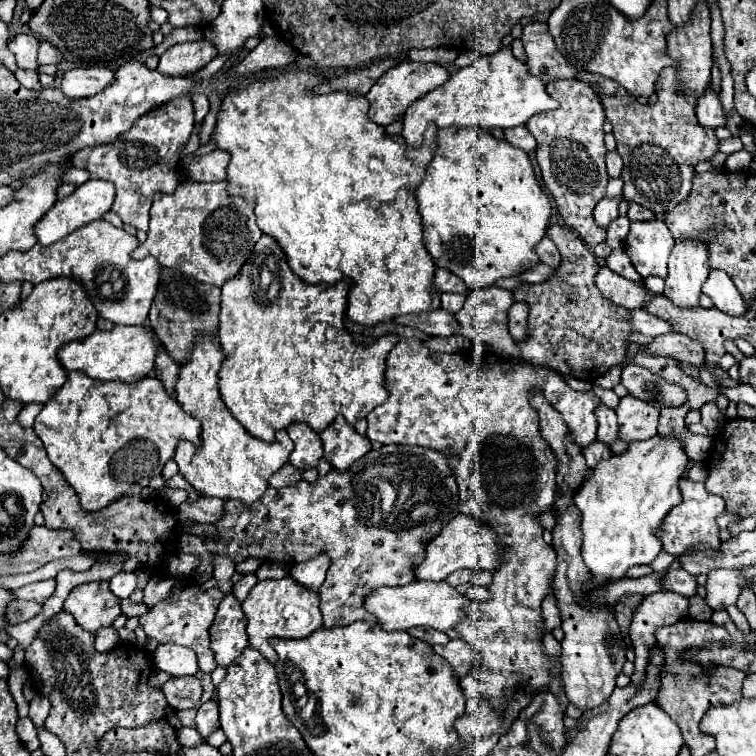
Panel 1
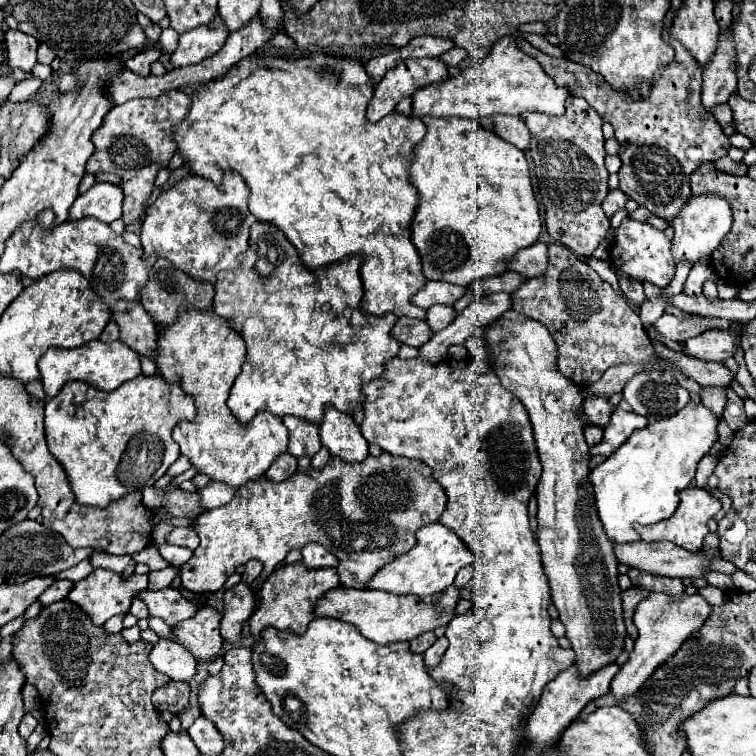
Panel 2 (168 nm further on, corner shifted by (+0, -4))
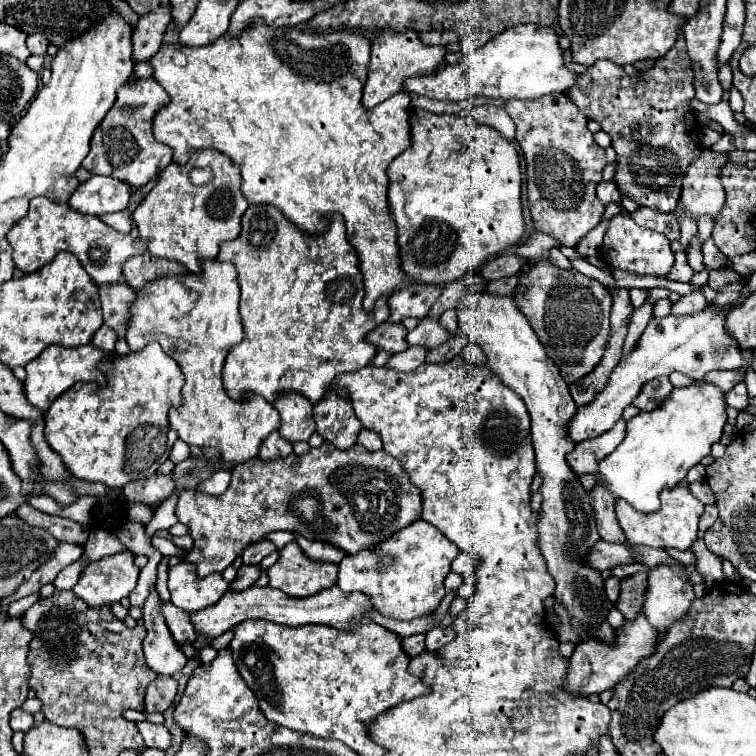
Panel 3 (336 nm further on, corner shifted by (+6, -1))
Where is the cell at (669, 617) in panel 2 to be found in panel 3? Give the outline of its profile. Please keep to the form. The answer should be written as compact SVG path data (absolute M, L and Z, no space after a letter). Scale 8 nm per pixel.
M664 563L648 573L648 593L642 613L660 633L666 633L670 625L680 621L692 601L694 591L688 573L674 573Z

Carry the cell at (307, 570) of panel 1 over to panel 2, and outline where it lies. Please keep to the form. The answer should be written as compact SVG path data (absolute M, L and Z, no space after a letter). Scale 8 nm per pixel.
M306 544L306 548L302 548L302 564L306 568L336 568L338 558L320 544Z

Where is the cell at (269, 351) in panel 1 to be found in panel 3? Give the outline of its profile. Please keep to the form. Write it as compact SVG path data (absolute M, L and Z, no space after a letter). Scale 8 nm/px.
M260 203L260 205L250 205L250 207L244 211L244 215L242 215L242 233L240 233L234 241L222 243L222 245L220 245L220 253L218 253L216 259L220 259L220 261L232 261L232 263L236 265L236 269L238 269L238 283L240 283L240 289L242 289L242 295L240 295L240 319L242 319L242 327L244 327L244 339L228 351L226 363L224 363L224 387L226 387L228 395L230 395L232 399L242 399L242 397L246 397L248 393L258 393L258 395L262 395L266 401L274 403L274 399L276 399L278 393L282 393L282 391L298 391L298 393L302 393L306 399L310 399L312 403L316 403L316 401L320 401L320 399L324 397L324 393L328 391L328 387L332 385L332 381L334 381L334 377L336 377L338 373L358 371L358 369L362 369L364 365L368 365L370 359L376 355L376 349L372 349L372 345L368 345L368 343L364 341L364 337L366 337L366 333L372 331L376 325L380 325L380 323L384 323L384 321L388 319L388 315L390 315L390 311L388 311L388 301L386 301L388 297L380 297L370 313L364 311L364 307L362 307L362 273L360 273L360 269L358 269L356 251L354 251L354 247L350 245L350 241L346 239L344 219L342 219L340 215L332 213L332 215L328 217L326 229L324 229L322 233L310 235L310 233L302 233L294 223L290 223L278 207L274 207L274 205L262 205L262 203Z

